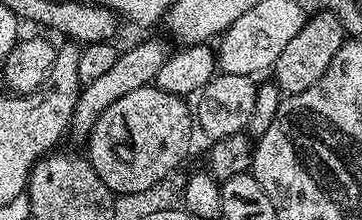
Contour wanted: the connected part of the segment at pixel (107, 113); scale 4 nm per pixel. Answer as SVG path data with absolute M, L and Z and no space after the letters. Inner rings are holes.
M146 85L131 89L131 93L103 109L87 136L87 158L114 196L141 195L163 182L184 161L189 138L195 132L194 112L185 103L182 96Z

